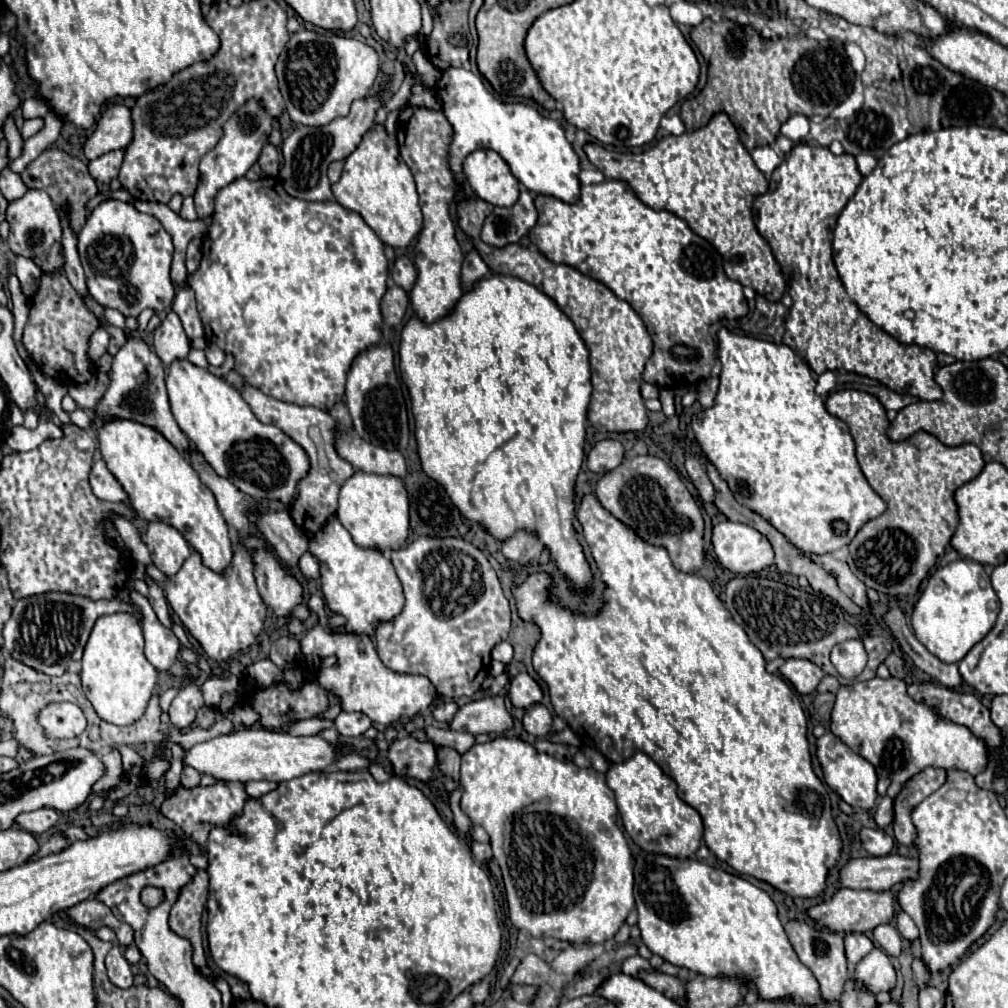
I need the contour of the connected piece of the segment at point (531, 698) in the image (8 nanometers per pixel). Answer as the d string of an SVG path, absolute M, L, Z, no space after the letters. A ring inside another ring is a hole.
M520 672L510 680L510 700L516 708L530 708L530 704L542 702L542 698L542 688L528 672Z

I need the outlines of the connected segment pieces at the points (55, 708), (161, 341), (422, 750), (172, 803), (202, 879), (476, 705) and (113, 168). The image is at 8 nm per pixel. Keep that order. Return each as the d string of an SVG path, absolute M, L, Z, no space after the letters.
M54 702L40 710L38 724L52 740L76 738L86 730L84 712L72 702Z
M170 312L162 320L162 324L154 330L154 350L166 368L170 368L170 364L174 360L188 358L190 342L188 342L184 328L182 328L180 318L174 312Z
M406 736L402 740L394 740L388 746L388 754L386 754L386 762L390 764L392 774L428 782L434 790L438 790L442 800L448 802L448 796L444 792L440 792L438 782L434 782L434 776L432 776L434 760L436 760L434 746L428 742L418 742L410 736Z
M214 782L210 786L194 786L194 788L184 788L178 786L170 796L166 796L166 800L160 806L160 814L164 818L170 818L172 822L176 822L182 832L186 836L190 836L194 842L198 842L200 846L206 846L204 842L208 840L208 830L214 826L224 826L230 820L234 820L236 816L242 814L246 800L250 800L250 796L246 794L246 784L238 782L238 784L230 784L230 782Z
M198 870L186 886L182 886L182 892L178 894L178 900L174 902L174 908L170 910L170 928L174 934L190 940L194 948L194 964L200 968L202 974L210 974L204 958L202 948L202 934L200 934L200 920L202 912L206 908L208 900L208 872Z
M480 698L458 708L456 716L448 722L450 730L468 734L502 734L512 728L512 718L504 708L504 700Z
M116 150L116 152L108 152L108 154L104 154L104 156L96 158L96 160L90 160L88 162L90 176L96 182L110 184L118 176L118 168L122 166L122 156L124 156L124 152Z

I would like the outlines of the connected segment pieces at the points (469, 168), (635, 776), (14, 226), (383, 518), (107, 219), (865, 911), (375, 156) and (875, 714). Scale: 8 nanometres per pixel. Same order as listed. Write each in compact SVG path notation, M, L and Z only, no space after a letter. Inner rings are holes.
M476 150L464 160L464 174L472 190L492 206L510 206L518 200L520 182L494 150Z
M636 752L620 764L610 764L606 784L616 794L618 812L628 836L644 852L678 860L692 858L696 854L702 840L702 818L692 806L678 798L674 780L670 780L646 752Z
M28 190L20 200L14 200L6 208L6 220L10 224L8 246L16 256L26 256L36 264L46 264L50 274L62 272L62 226L58 212L44 190Z
M356 472L340 488L336 518L352 534L354 542L362 548L378 548L378 552L390 552L402 548L408 538L408 494L404 482L396 476L378 476Z
M120 200L102 202L90 212L86 226L78 234L78 252L88 290L102 306L120 310L124 316L138 316L144 308L164 314L172 306L176 296L170 280L174 246L170 234L154 216L142 214ZM122 272L126 272L124 280Z
M840 888L832 900L818 904L810 908L808 916L814 922L824 924L828 930L846 934L846 932L870 932L880 924L890 924L896 916L896 902L898 902L898 892L874 892L874 890L850 890L850 888Z
M384 126L364 134L360 146L344 160L342 178L332 186L332 192L338 204L358 212L386 246L408 248L422 230L422 212L412 172L406 168L396 140L386 134Z
M876 676L852 686L840 686L832 708L830 730L852 752L874 764L878 776L892 780L888 788L890 798L896 798L904 782L926 766L958 768L976 776L988 764L986 744L980 738L966 726L946 722L934 708L914 702L906 692L906 684L898 678L882 680Z

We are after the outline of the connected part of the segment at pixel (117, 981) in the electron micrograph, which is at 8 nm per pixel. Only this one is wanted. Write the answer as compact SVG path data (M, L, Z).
M112 946L112 950L106 956L106 970L108 978L118 988L130 988L132 986L132 970L126 958L122 956L120 946Z

